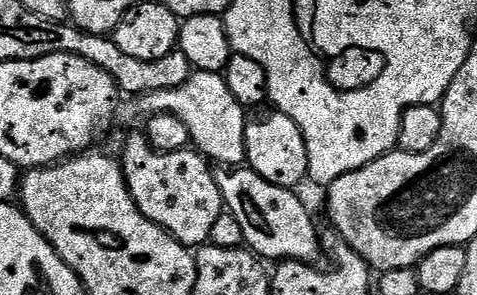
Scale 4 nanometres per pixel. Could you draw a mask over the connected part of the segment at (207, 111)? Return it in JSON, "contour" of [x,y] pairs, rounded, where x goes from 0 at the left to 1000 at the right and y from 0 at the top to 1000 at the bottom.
{"contour":[[[407,241],[405,258],[375,302],[350,302],[333,315],[317,315],[302,325],[306,380],[312,383],[358,383],[392,424],[403,495],[419,512],[432,539],[453,546],[463,559],[505,559],[516,549],[514,536],[514,424],[518,414],[516,366],[507,363],[501,342],[493,342],[493,315],[476,302],[476,275],[470,251],[453,241]]]}

